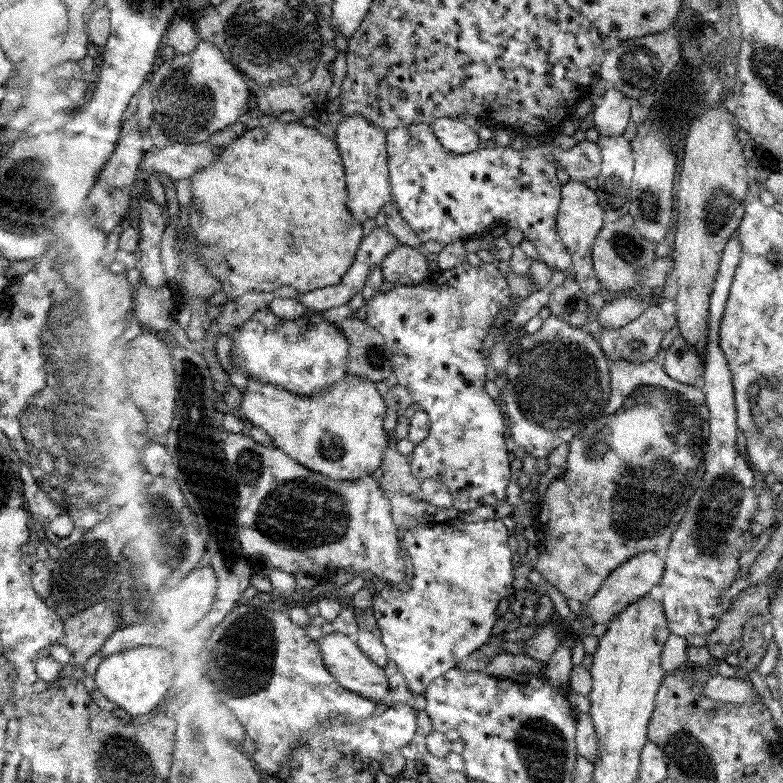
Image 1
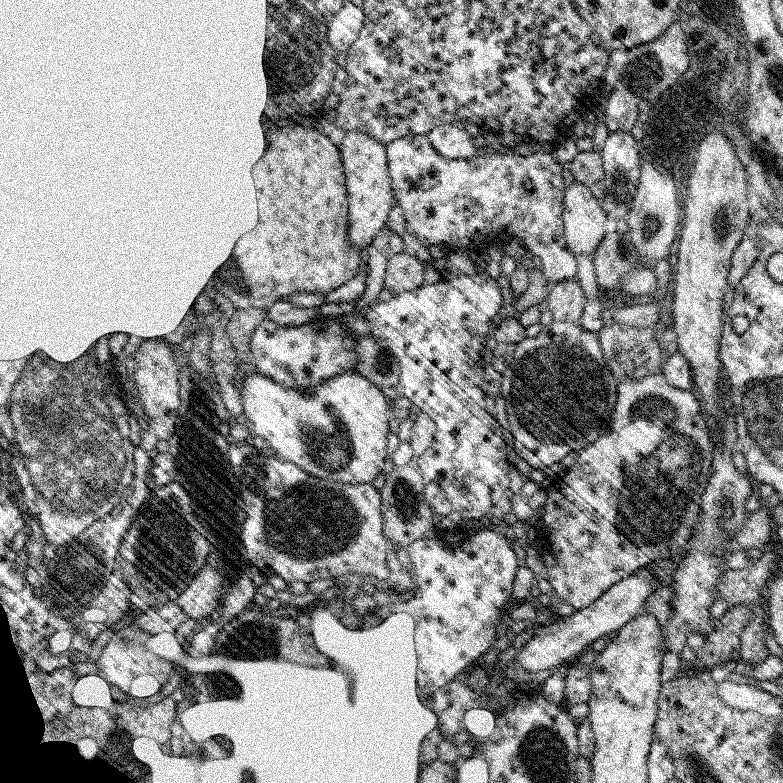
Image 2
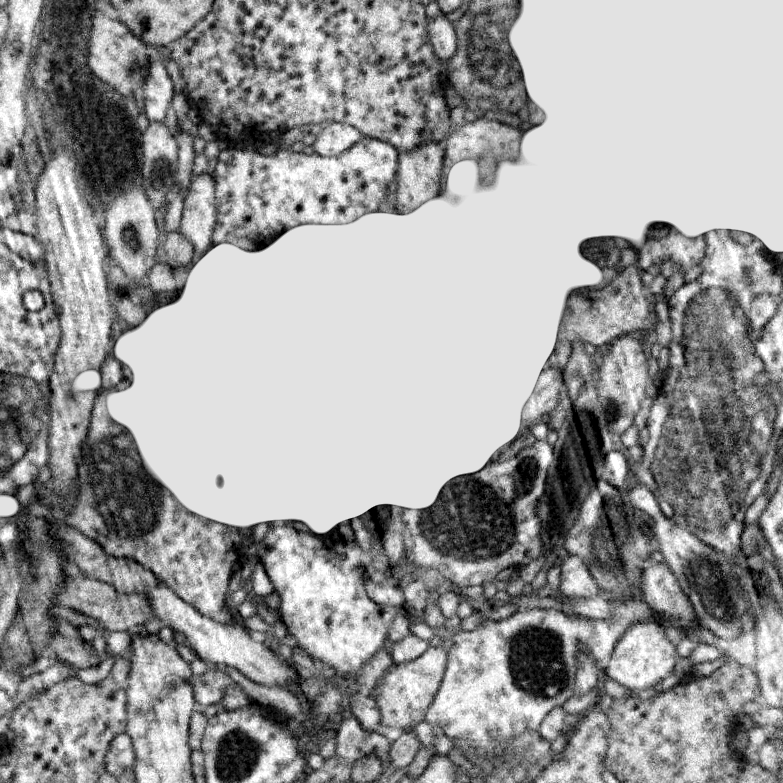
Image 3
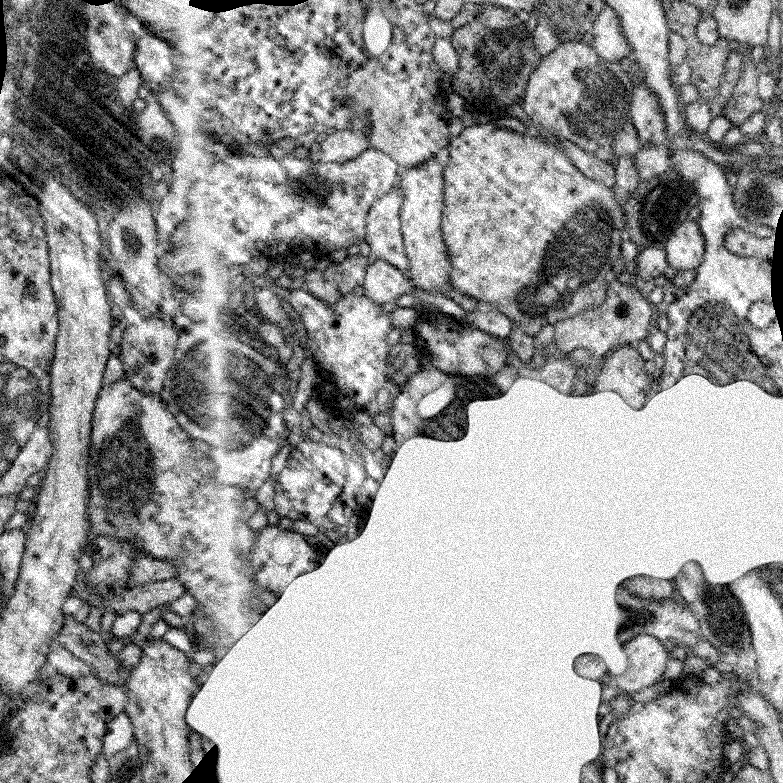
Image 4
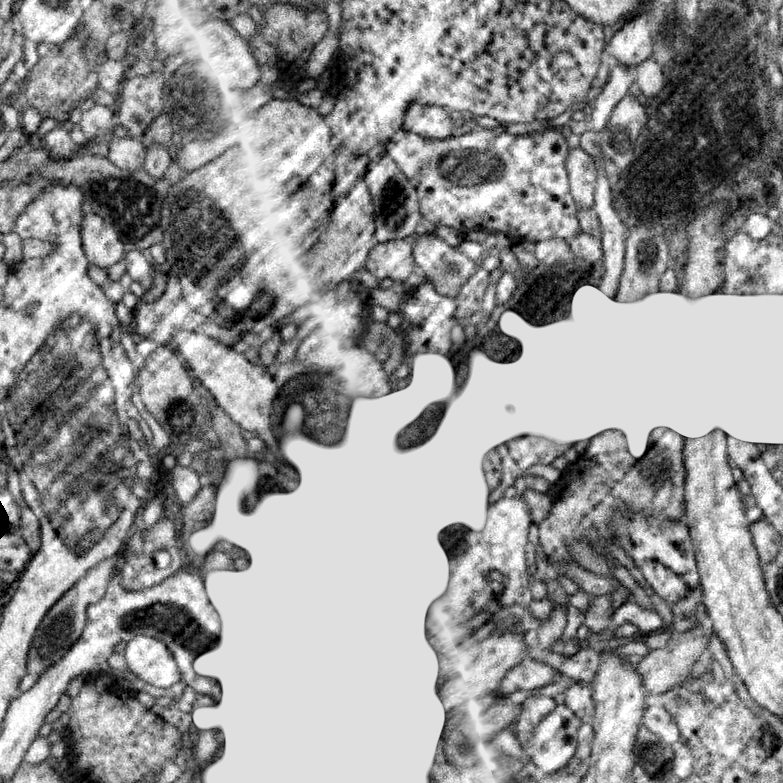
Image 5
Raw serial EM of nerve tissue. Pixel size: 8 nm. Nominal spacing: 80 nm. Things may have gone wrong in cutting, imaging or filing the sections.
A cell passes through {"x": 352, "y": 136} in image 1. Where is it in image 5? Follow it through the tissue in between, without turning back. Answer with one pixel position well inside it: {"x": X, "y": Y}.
{"x": 348, "y": 242}

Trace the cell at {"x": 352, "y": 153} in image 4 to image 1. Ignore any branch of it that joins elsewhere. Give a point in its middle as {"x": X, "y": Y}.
{"x": 457, "y": 137}

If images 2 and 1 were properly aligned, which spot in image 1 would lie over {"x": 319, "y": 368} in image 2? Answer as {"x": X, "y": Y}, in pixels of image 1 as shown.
{"x": 317, "y": 359}

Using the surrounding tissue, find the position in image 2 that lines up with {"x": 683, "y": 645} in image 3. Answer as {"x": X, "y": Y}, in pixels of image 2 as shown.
{"x": 99, "y": 645}

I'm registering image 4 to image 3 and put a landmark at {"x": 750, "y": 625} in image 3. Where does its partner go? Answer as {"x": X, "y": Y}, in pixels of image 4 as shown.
{"x": 750, "y": 635}

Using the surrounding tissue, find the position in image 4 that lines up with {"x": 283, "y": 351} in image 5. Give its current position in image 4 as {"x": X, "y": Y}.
{"x": 504, "y": 350}

